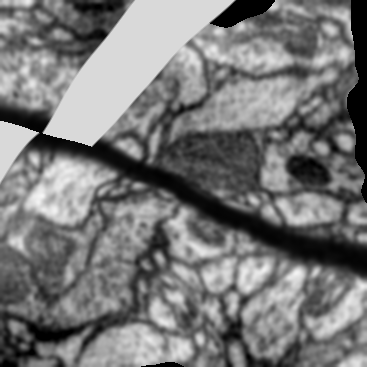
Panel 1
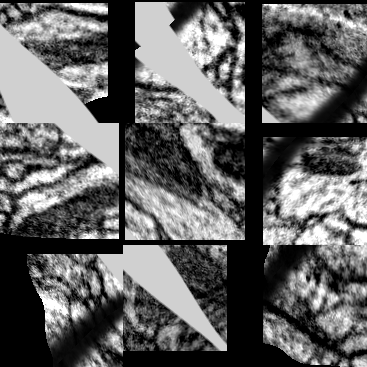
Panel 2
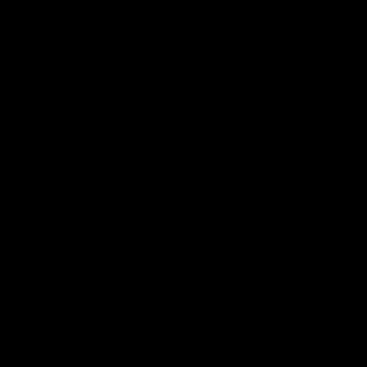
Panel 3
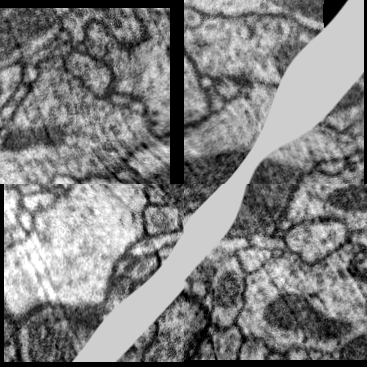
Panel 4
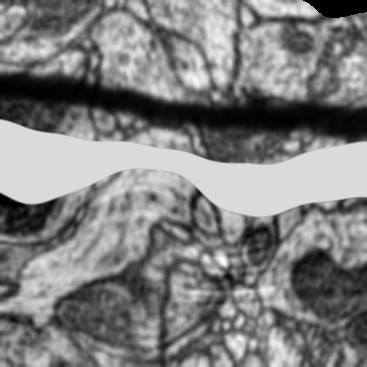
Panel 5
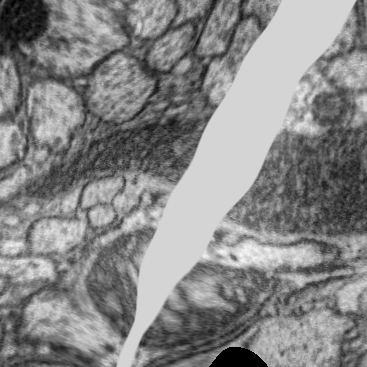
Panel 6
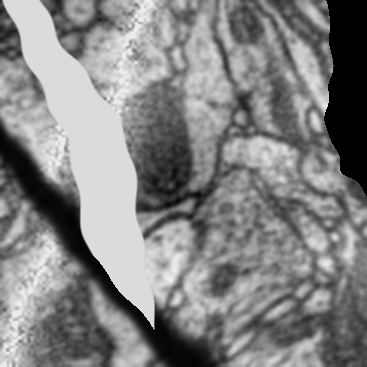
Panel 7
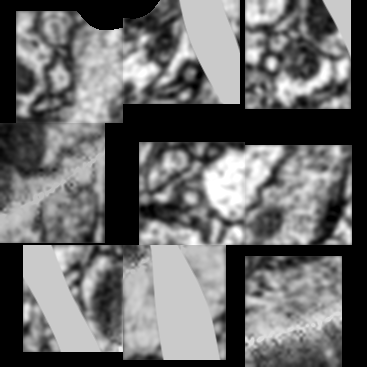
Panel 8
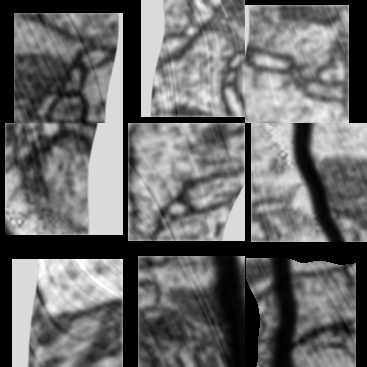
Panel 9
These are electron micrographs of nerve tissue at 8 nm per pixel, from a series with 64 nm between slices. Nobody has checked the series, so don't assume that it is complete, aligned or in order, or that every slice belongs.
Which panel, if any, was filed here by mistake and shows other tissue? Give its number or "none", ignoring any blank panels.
6

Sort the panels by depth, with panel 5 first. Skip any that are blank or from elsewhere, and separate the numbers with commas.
5, 9, 4, 7, 1, 2, 8

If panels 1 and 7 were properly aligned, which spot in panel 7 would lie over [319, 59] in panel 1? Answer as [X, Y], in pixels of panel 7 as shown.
[226, 7]

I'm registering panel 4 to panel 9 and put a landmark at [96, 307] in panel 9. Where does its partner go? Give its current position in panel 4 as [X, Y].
[75, 315]

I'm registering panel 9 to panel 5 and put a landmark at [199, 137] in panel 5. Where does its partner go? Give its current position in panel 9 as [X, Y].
[79, 74]

